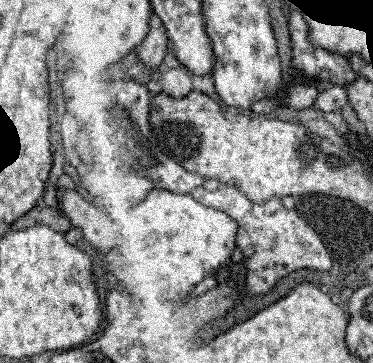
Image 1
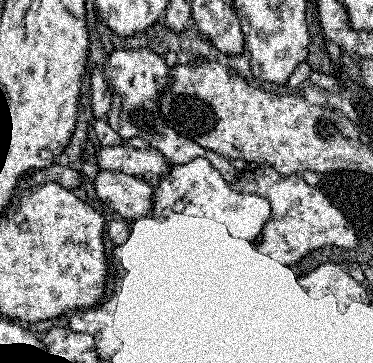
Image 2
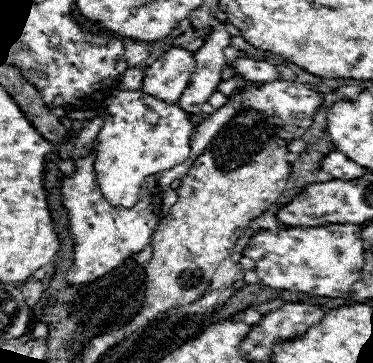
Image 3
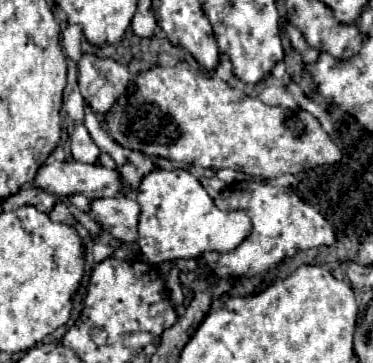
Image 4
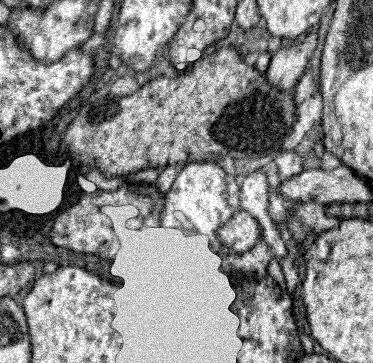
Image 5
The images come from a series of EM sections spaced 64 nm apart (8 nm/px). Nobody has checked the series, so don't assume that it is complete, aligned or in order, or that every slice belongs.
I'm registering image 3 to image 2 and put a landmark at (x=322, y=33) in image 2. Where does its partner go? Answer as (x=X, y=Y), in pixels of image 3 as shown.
(x=279, y=301)

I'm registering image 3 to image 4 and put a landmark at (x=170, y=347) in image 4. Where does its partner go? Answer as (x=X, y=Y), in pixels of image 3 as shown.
(x=25, y=90)

